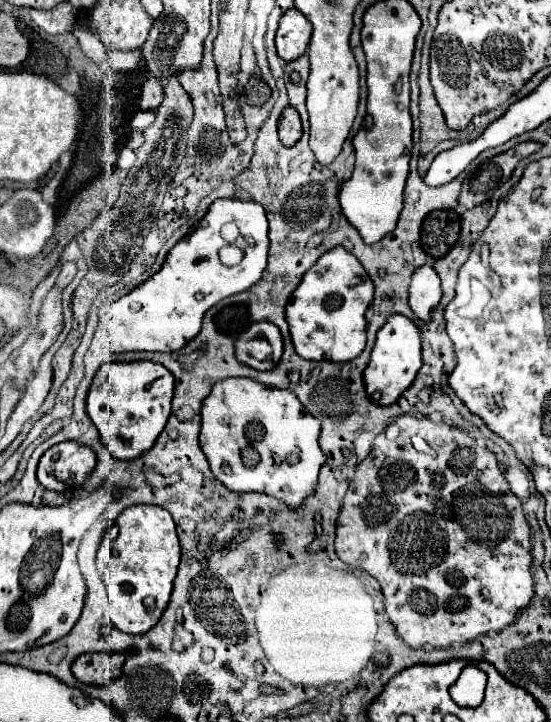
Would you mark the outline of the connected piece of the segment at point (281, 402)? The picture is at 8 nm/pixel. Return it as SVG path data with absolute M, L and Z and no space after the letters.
M226 378L216 382L202 402L200 448L210 462L212 474L232 492L262 492L284 500L288 506L300 506L314 492L318 472L326 460L318 446L320 420L310 416L300 400L288 390L268 388L248 378Z

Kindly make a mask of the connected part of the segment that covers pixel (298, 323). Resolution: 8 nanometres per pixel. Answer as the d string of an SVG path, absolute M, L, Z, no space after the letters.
M344 248L326 252L304 276L298 288L292 292L292 300L286 306L286 322L294 350L306 360L330 360L350 362L366 346L366 308L374 296L374 286L368 274Z

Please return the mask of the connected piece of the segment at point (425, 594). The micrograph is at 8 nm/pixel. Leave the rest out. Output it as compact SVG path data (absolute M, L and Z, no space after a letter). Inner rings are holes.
M400 416L394 424L398 426L398 436L394 440L390 440L384 432L378 434L370 456L356 466L354 478L352 478L348 492L344 496L344 502L342 502L342 512L336 522L336 554L338 554L338 558L342 562L346 562L350 568L362 568L364 572L368 572L372 578L376 578L380 582L390 622L394 624L398 636L414 650L422 648L424 644L430 644L434 648L448 648L454 644L464 644L468 640L474 640L486 632L502 630L504 626L514 622L516 614L524 606L528 606L534 596L534 580L532 580L532 572L530 572L530 566L532 566L530 528L528 528L526 516L522 512L522 502L510 492L510 486L508 486L502 470L498 468L496 456L492 452L488 452L486 448L480 448L466 432L458 430L456 426L448 426L444 422L436 424L428 418L414 418L414 416ZM478 520L484 520L484 540L478 536Z

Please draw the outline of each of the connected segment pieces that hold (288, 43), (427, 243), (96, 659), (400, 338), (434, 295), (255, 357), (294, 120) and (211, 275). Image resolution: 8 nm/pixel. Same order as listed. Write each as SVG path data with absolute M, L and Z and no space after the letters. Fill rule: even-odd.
M290 8L280 18L280 28L276 32L278 56L286 62L296 60L306 52L310 36L312 36L312 24L308 22L308 18L300 10Z
M436 210L430 212L430 216L422 222L420 244L434 260L438 260L450 252L459 234L458 214L452 210L450 212Z
M92 652L82 654L72 662L72 674L82 684L108 686L122 674L122 666L124 666L124 654Z
M390 316L388 322L378 330L376 344L372 348L372 356L368 366L364 368L364 386L366 394L380 406L394 404L404 390L412 384L416 378L416 372L420 370L422 354L420 354L420 330L414 326L414 322L406 316Z
M420 266L412 274L408 294L410 294L408 302L410 302L410 308L414 310L414 314L422 322L430 322L432 312L436 310L440 296L442 296L440 278L436 276L436 272L430 266Z
M256 322L234 342L236 360L254 370L272 370L282 356L282 336L272 322Z
M286 106L282 110L282 118L278 122L278 134L280 134L280 142L284 146L292 146L300 140L302 136L302 124L300 124L300 116L296 112L296 108Z
M216 200L200 226L184 236L166 256L160 272L148 278L144 284L134 288L130 294L116 302L102 306L102 328L108 334L112 352L176 352L190 342L202 326L202 316L208 308L220 300L244 292L254 286L266 268L268 258L268 220L266 212L258 202L244 200ZM226 222L234 222L240 230L236 246L244 250L244 258L238 266L224 266L218 258L218 250L226 246L220 236L220 228ZM248 238L248 244L246 244Z

